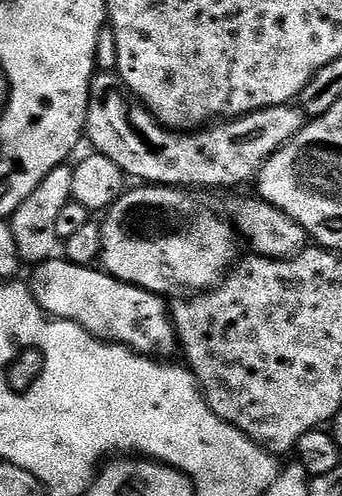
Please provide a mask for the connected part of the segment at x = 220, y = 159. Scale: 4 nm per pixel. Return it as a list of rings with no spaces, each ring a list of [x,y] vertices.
[[[96,72],[91,80],[91,98],[87,108],[85,137],[88,142],[91,140],[90,148],[94,152],[113,159],[113,163],[117,163],[117,167],[121,167],[121,171],[127,174],[128,178],[135,180],[136,177],[136,182],[139,183],[194,187],[199,191],[231,189],[234,185],[243,185],[250,177],[251,180],[258,178],[259,168],[281,146],[289,143],[289,139],[296,137],[305,124],[305,114],[302,108],[288,103],[274,105],[268,109],[258,109],[255,113],[245,113],[241,117],[223,119],[210,127],[200,128],[198,131],[168,129],[145,108],[143,100],[119,78],[118,72],[110,72]]]

